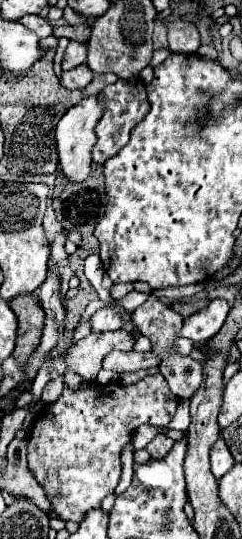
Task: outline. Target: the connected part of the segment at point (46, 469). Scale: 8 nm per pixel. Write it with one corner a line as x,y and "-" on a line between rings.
161,373
145,377
137,381
135,385
99,385
91,383
87,389
71,391
63,389
61,397
47,405
45,411
39,415
35,421
31,433
29,433
29,469
37,483
45,489
47,499
51,501
51,517
59,517
63,521
75,521
81,523
85,513
89,509
95,509
101,505
101,501
115,491
121,475
121,449
123,445
131,439
133,431
143,425
157,425
165,427
173,421
175,411
177,411
179,397
171,393
167,381
163,379

